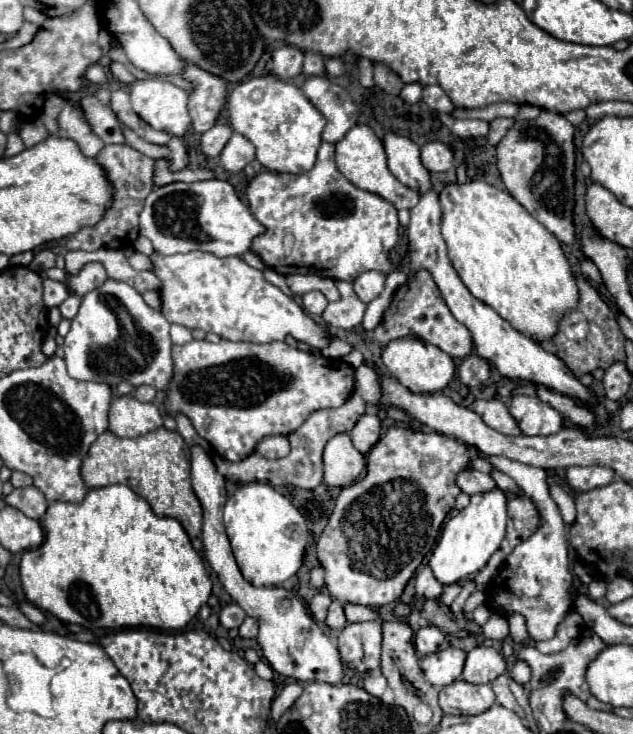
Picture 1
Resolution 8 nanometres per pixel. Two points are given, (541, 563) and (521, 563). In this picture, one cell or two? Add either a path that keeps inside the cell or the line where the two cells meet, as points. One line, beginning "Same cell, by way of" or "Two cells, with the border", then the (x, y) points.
Same cell, by way of (531, 565)

